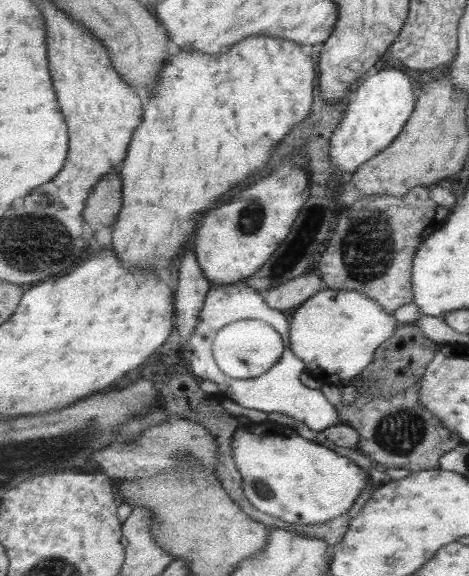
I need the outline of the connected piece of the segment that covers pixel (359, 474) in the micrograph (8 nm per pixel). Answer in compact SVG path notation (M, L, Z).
M273 421L242 425L233 438L233 457L243 476L245 495L256 509L297 525L323 524L347 514L367 489L370 476L353 459L303 439L295 428Z

